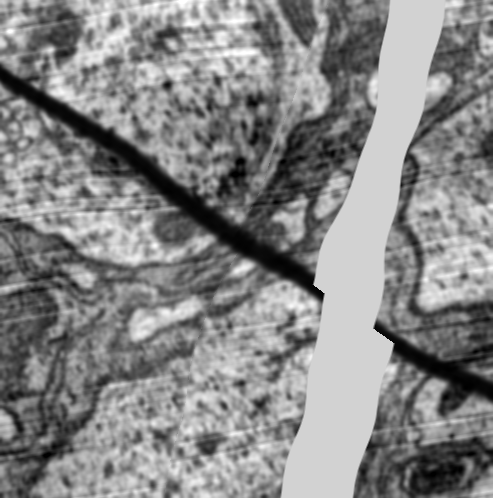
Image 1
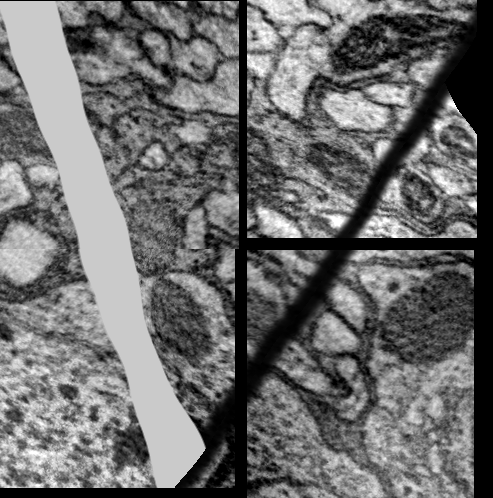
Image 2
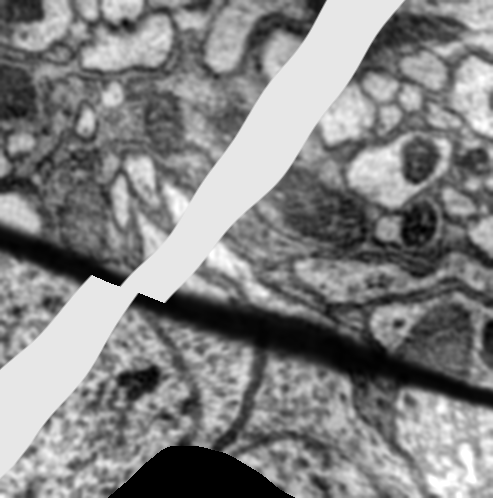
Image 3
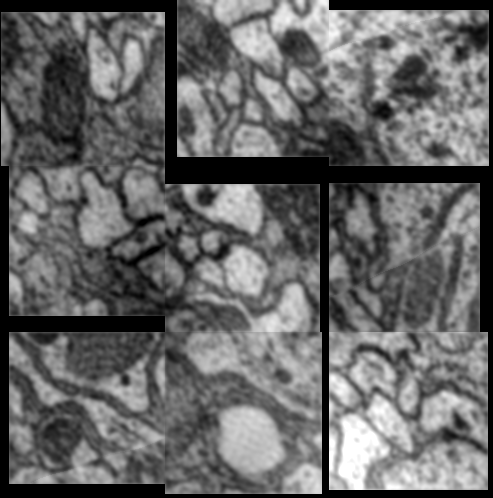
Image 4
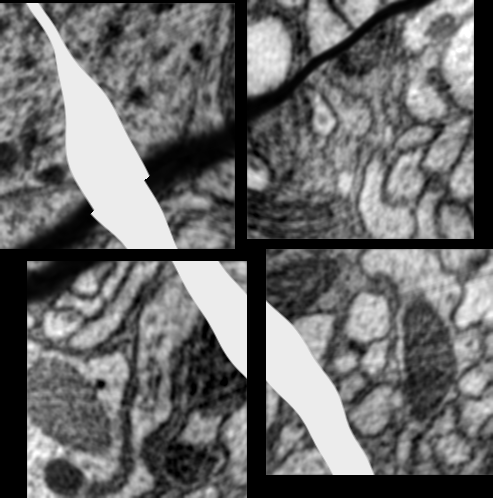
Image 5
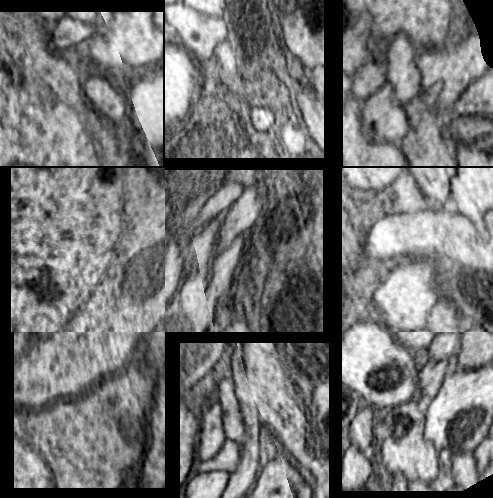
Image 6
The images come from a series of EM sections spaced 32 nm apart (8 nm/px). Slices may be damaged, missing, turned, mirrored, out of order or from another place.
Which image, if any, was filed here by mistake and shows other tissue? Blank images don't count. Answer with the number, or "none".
1

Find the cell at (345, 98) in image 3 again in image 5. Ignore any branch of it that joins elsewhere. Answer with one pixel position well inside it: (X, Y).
(368, 316)

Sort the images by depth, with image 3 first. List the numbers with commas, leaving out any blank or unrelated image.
3, 6, 2, 4, 5

